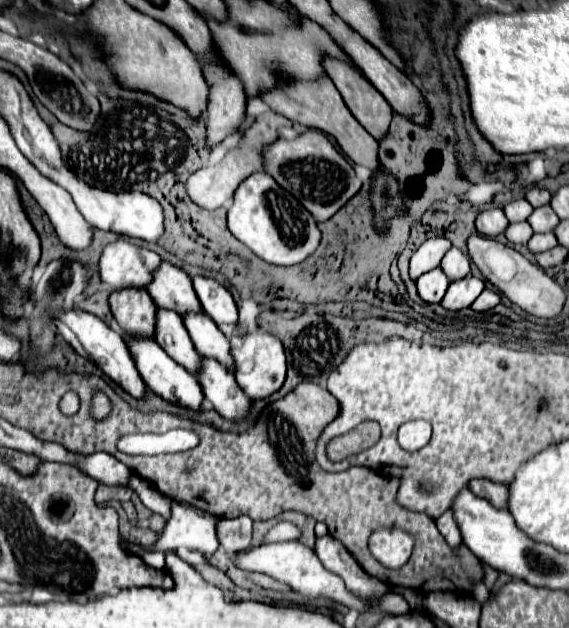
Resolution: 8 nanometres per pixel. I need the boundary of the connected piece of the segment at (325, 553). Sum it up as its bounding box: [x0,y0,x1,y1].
[316,536,388,596]

